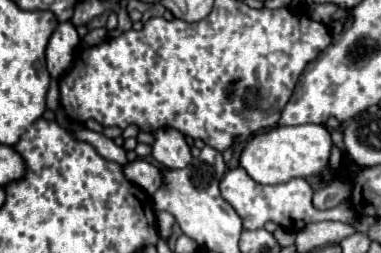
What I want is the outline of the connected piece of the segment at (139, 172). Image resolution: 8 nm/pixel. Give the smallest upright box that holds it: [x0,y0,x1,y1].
[122,160,162,194]

